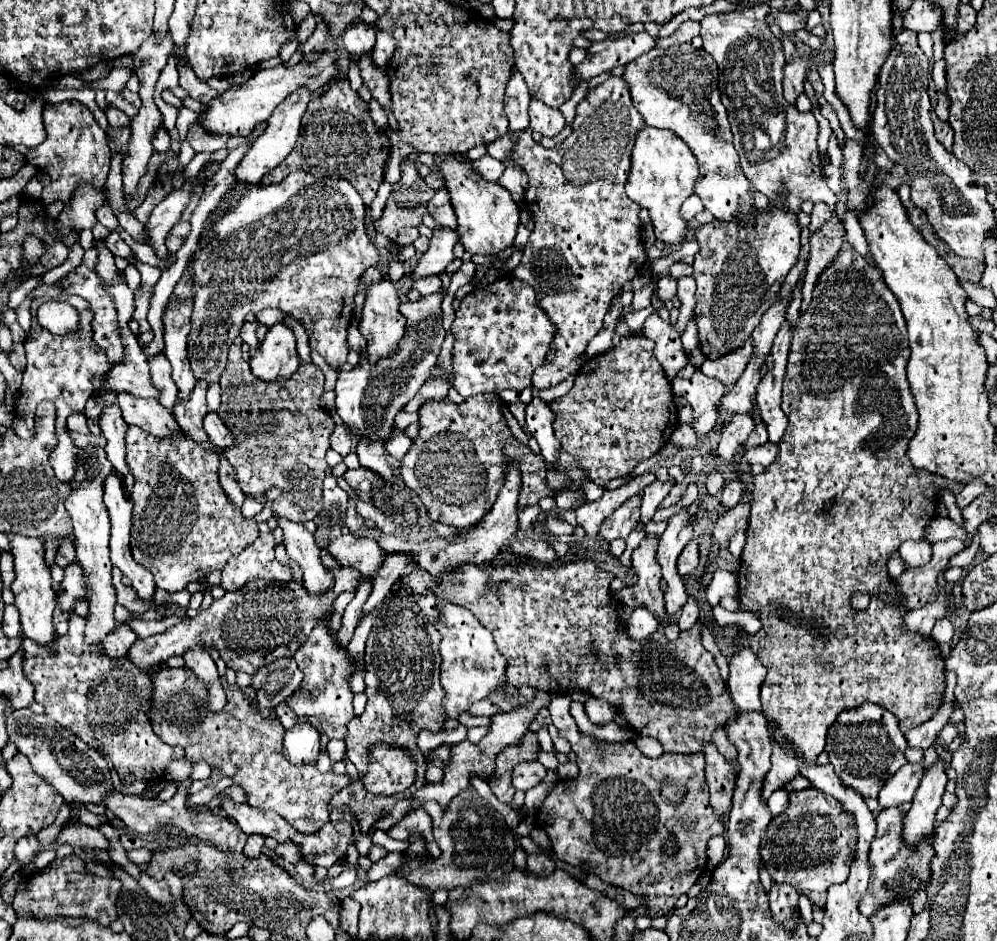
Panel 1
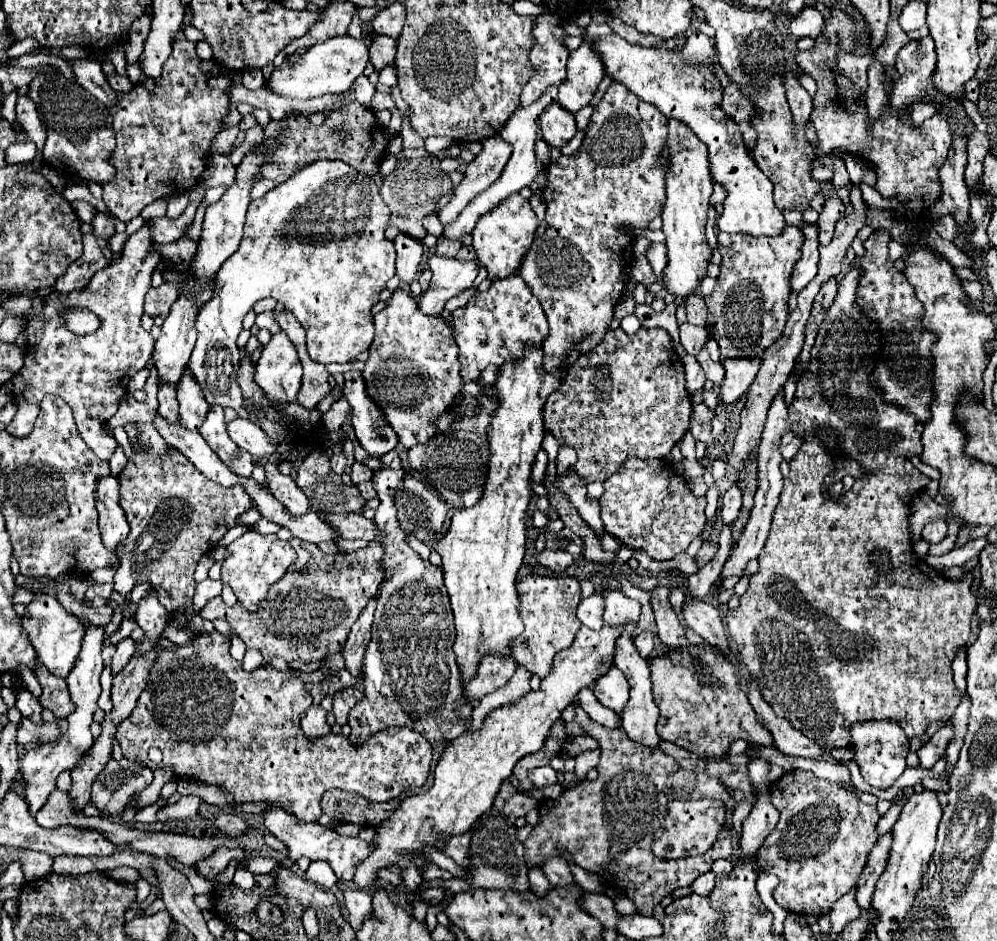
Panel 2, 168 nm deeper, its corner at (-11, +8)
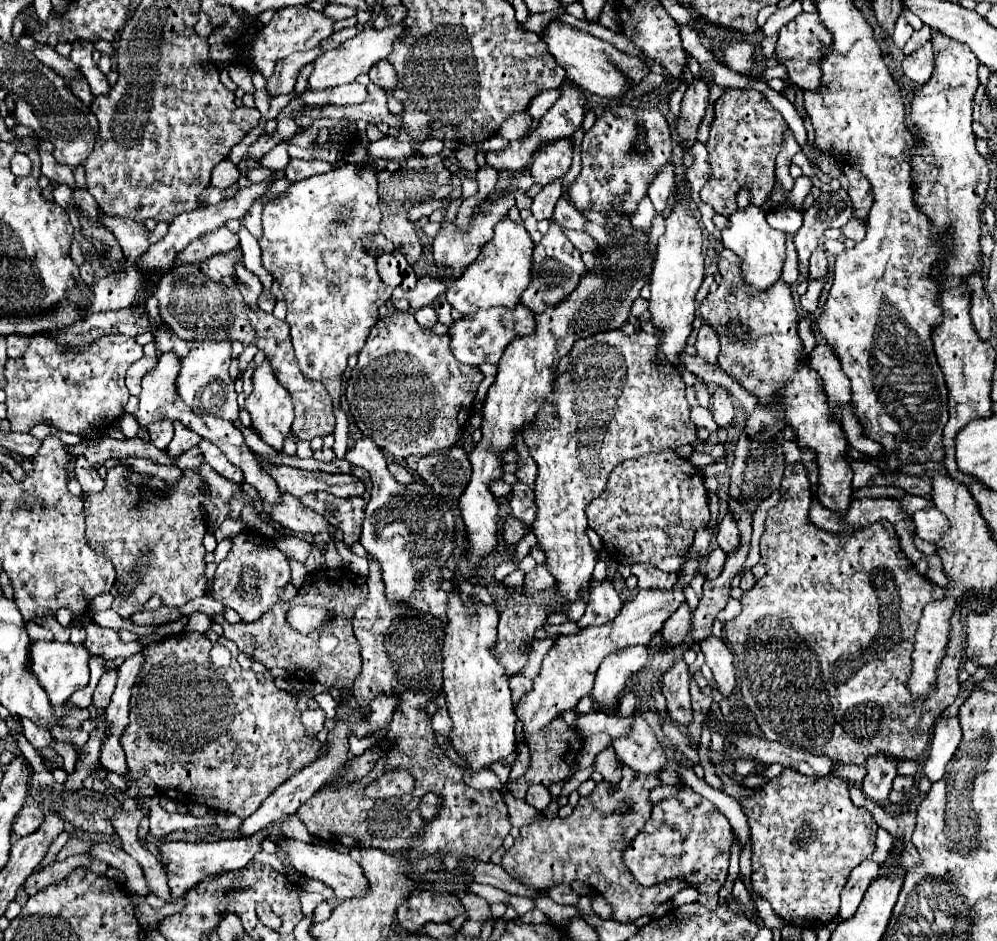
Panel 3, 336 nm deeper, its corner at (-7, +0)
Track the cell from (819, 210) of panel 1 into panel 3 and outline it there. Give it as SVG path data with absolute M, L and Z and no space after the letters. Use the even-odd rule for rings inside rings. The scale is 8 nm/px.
M815 250L809 258L809 280L819 280L827 274L827 256L823 250Z

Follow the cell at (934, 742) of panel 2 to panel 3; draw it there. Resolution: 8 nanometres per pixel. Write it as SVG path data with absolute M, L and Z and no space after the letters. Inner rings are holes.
M957 716L939 718L939 722L935 724L935 730L933 730L933 748L931 748L931 754L925 762L927 766L923 768L925 776L931 782L937 782L943 778L945 766L953 758L959 742L961 742L959 718Z

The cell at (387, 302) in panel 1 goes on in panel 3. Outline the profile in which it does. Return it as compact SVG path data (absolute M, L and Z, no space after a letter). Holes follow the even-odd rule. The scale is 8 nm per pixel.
M393 312L385 318L379 318L365 346L361 348L359 362L351 370L351 382L345 390L349 410L363 436L371 438L385 454L393 456L395 460L407 458L411 454L427 456L435 450L455 446L461 430L467 426L473 414L473 402L483 374L479 366L457 362L449 342L451 338L447 334L437 336L431 330L423 330L411 312Z

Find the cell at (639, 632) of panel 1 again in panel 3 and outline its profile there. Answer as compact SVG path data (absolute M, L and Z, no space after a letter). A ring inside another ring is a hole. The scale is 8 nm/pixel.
M629 646L625 650L609 654L597 670L591 698L597 700L601 706L613 704L619 692L625 688L627 678L639 672L645 666L645 662L647 662L645 646Z

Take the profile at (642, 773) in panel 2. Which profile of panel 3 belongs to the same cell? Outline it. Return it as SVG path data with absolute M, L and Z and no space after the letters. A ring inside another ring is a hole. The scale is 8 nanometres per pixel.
M621 766L621 770L623 770L623 778L621 778L621 782L619 782L619 786L615 788L615 790L611 790L609 786L605 786L605 790L599 786L591 796L587 796L587 798L581 798L579 802L585 802L585 804L581 804L583 806L583 810L587 810L589 806L593 806L591 802L595 802L597 804L597 814L595 816L581 816L581 814L571 814L571 816L567 816L567 818L541 818L539 822L535 822L535 824L529 824L529 826L523 826L521 828L521 834L519 834L519 838L515 840L515 844L505 852L505 856L503 856L503 862L501 862L501 866L503 866L503 870L507 872L507 874L511 874L513 878L517 878L519 882L523 882L523 884L527 884L527 886L537 886L537 888L541 888L541 890L547 890L549 886L551 886L551 880L553 882L557 882L557 884L569 884L569 882L573 882L573 880L583 880L583 882L587 882L587 884L591 884L597 892L601 892L601 896L611 904L611 908L613 908L613 914L611 914L611 918L613 920L617 920L617 922L635 922L639 916L643 916L643 914L653 914L655 912L655 908L659 906L659 904L663 904L663 902L669 902L671 898L673 898L673 894L677 894L679 890L683 890L685 888L685 882L677 882L677 880L669 880L667 884L657 884L657 886L641 886L635 878L633 878L633 874L629 874L629 870L623 866L623 862L621 862L621 854L623 854L623 850L625 850L625 846L629 846L629 842L631 842L631 838L641 830L641 826L649 820L649 814L651 814L651 804L649 804L649 792L657 786L657 784L661 784L659 780L657 780L657 776L655 774L649 774L649 776L645 776L645 774L633 774L631 770L625 770L623 766Z

